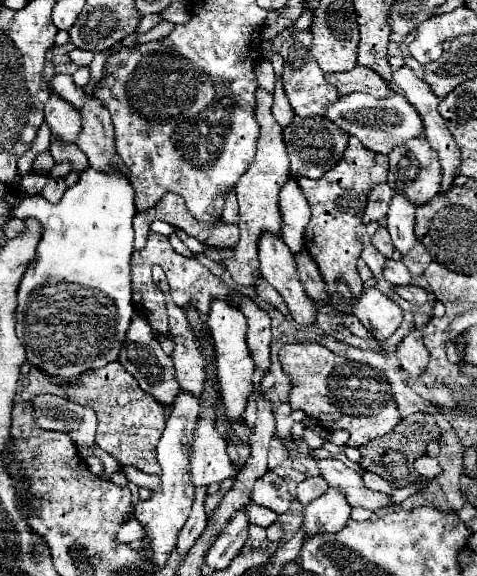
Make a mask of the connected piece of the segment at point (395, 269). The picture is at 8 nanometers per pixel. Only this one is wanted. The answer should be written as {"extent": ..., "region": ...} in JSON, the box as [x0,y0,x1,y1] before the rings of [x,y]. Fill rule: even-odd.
{"extent":[384,259,412,285],"region":[[[388,259],[386,267],[384,267],[384,279],[392,285],[410,285],[412,283],[412,275],[406,269],[406,265],[402,261],[392,261],[392,259]]]}

